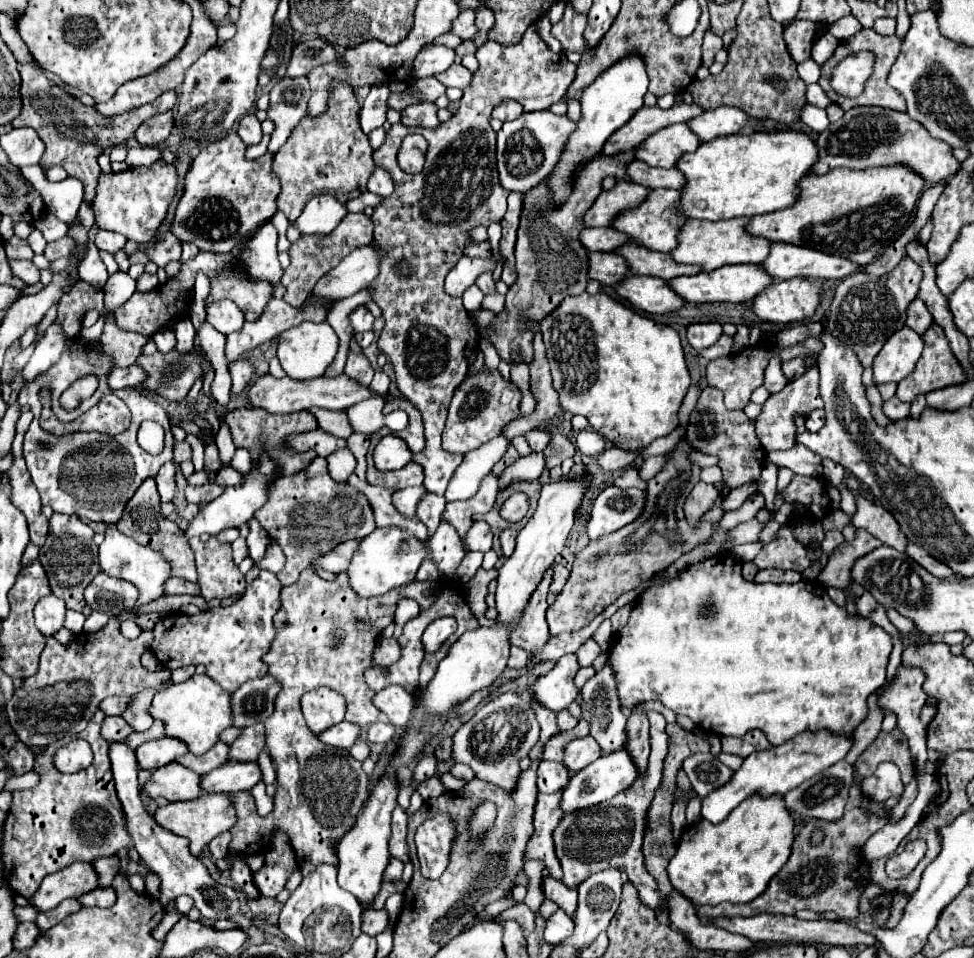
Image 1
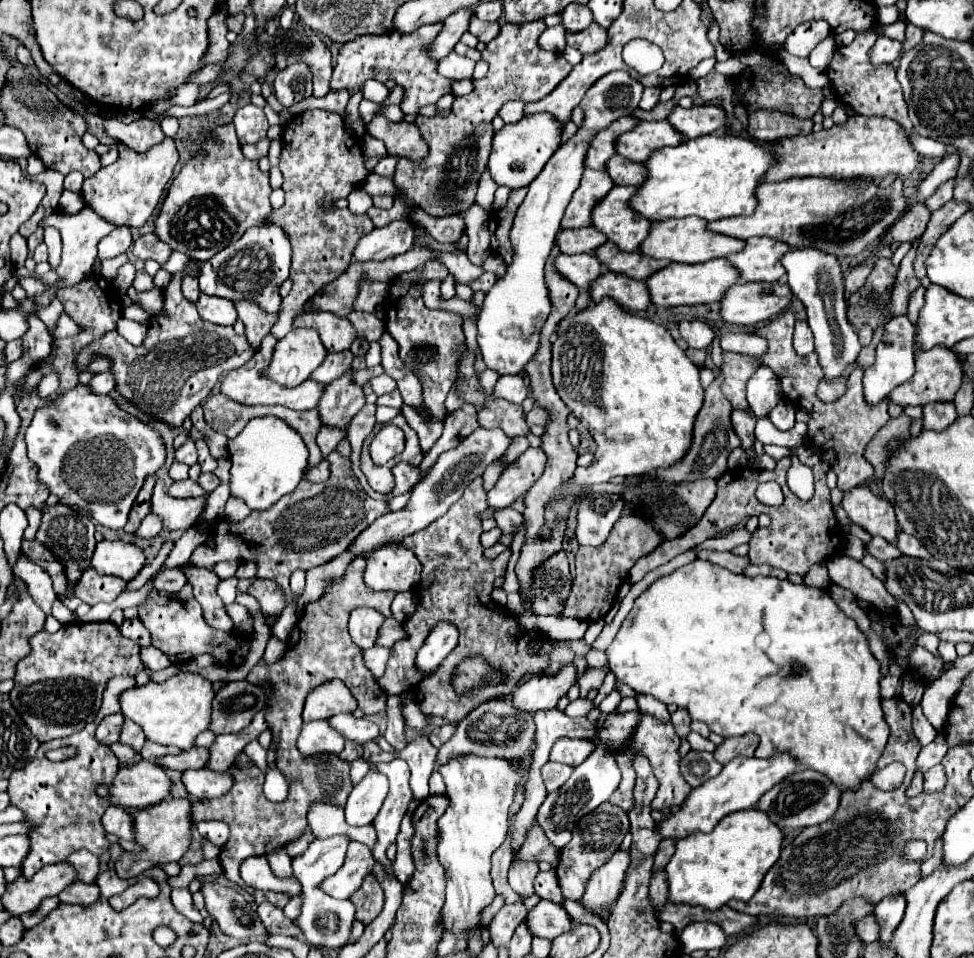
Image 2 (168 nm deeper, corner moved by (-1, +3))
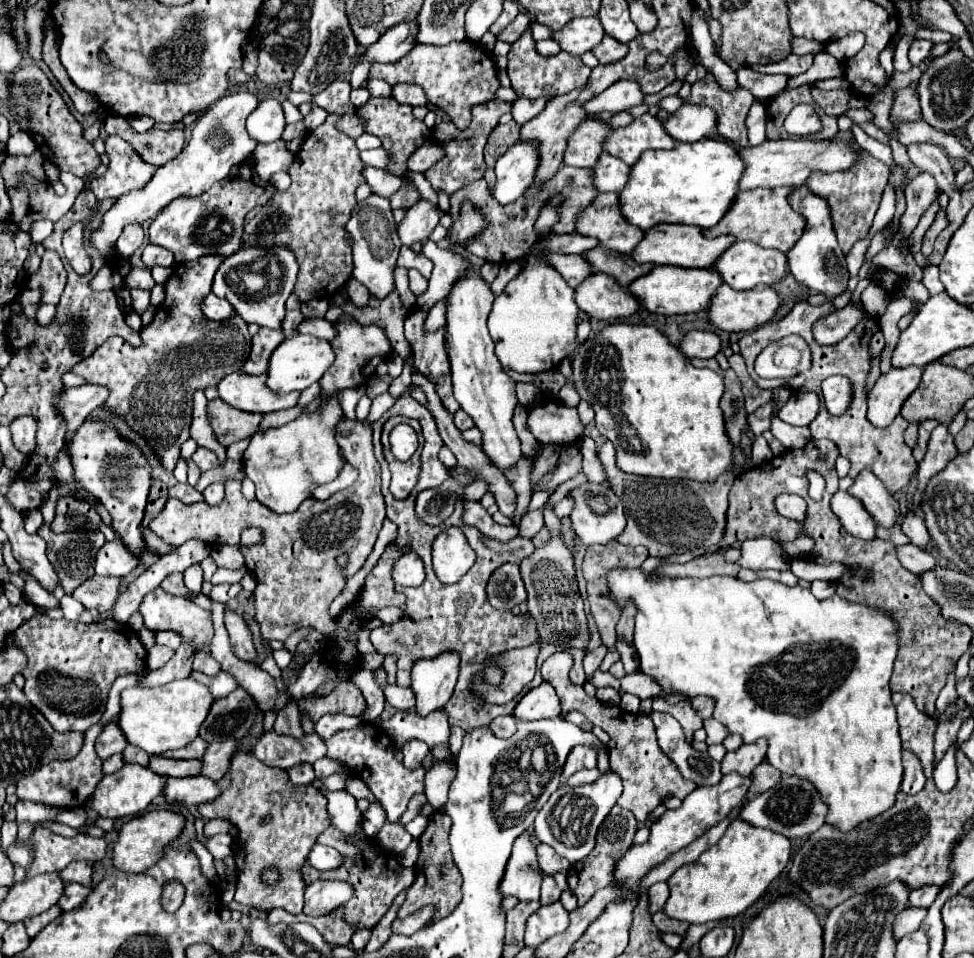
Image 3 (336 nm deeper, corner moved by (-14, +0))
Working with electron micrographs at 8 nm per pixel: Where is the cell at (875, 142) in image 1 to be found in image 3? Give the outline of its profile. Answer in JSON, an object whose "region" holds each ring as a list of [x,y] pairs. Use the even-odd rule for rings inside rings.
{"region":[[[787,139],[787,141],[765,141],[757,147],[739,149],[745,163],[743,177],[739,179],[739,189],[757,189],[757,187],[795,187],[803,185],[811,171],[819,169],[823,173],[845,171],[857,161],[857,153],[845,143],[835,141],[811,141],[811,139]]]}

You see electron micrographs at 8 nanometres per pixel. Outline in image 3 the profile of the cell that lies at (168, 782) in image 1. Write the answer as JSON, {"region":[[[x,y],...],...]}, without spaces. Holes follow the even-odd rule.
{"region":[[[123,765],[117,773],[113,775],[105,775],[103,781],[99,781],[99,785],[95,787],[95,793],[91,795],[91,801],[87,801],[85,809],[93,809],[97,811],[101,817],[127,817],[127,815],[139,815],[147,809],[147,805],[163,793],[163,785],[165,785],[167,777],[161,777],[157,773],[153,773],[147,767],[141,765]]]}

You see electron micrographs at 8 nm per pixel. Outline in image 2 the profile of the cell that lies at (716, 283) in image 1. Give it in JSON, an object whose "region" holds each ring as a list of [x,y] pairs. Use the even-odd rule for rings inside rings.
{"region":[[[726,258],[710,260],[704,264],[672,264],[664,270],[656,272],[652,278],[646,280],[650,286],[650,296],[654,304],[660,306],[684,306],[684,304],[710,304],[720,302],[722,294],[726,294],[726,288],[732,284],[738,284],[738,270],[726,262]]]}

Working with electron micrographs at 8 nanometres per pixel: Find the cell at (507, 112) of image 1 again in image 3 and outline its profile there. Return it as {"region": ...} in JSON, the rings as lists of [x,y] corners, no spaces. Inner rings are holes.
{"region":[[[521,97],[521,99],[517,99],[515,103],[513,103],[513,119],[519,123],[519,125],[523,125],[523,123],[527,123],[529,119],[533,119],[533,117],[537,117],[543,109],[545,109],[545,105],[547,105],[547,97],[539,97],[539,99],[525,99],[525,97]]]}

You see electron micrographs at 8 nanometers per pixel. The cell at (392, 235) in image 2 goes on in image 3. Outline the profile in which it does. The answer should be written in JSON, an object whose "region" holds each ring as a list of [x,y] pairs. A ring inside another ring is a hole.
{"region":[[[421,199],[417,205],[407,209],[407,217],[397,227],[401,243],[413,245],[417,241],[427,241],[427,237],[437,227],[443,215],[445,213],[437,205],[433,205],[429,199]]]}

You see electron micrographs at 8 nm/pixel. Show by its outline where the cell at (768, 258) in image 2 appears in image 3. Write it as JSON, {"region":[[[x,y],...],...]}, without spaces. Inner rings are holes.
{"region":[[[735,241],[715,261],[721,281],[737,291],[771,285],[785,275],[785,253],[763,249],[751,241]]]}

